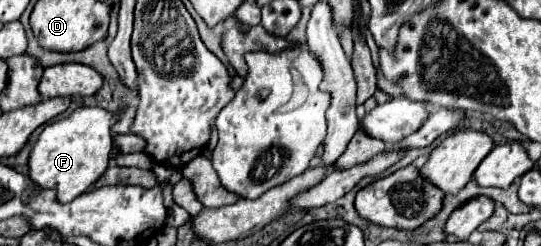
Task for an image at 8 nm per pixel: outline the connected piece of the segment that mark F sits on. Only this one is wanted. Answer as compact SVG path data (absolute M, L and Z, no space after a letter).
M79 107L69 117L45 125L29 157L29 177L43 189L55 189L61 203L89 191L109 165L111 125L113 113L103 107Z

